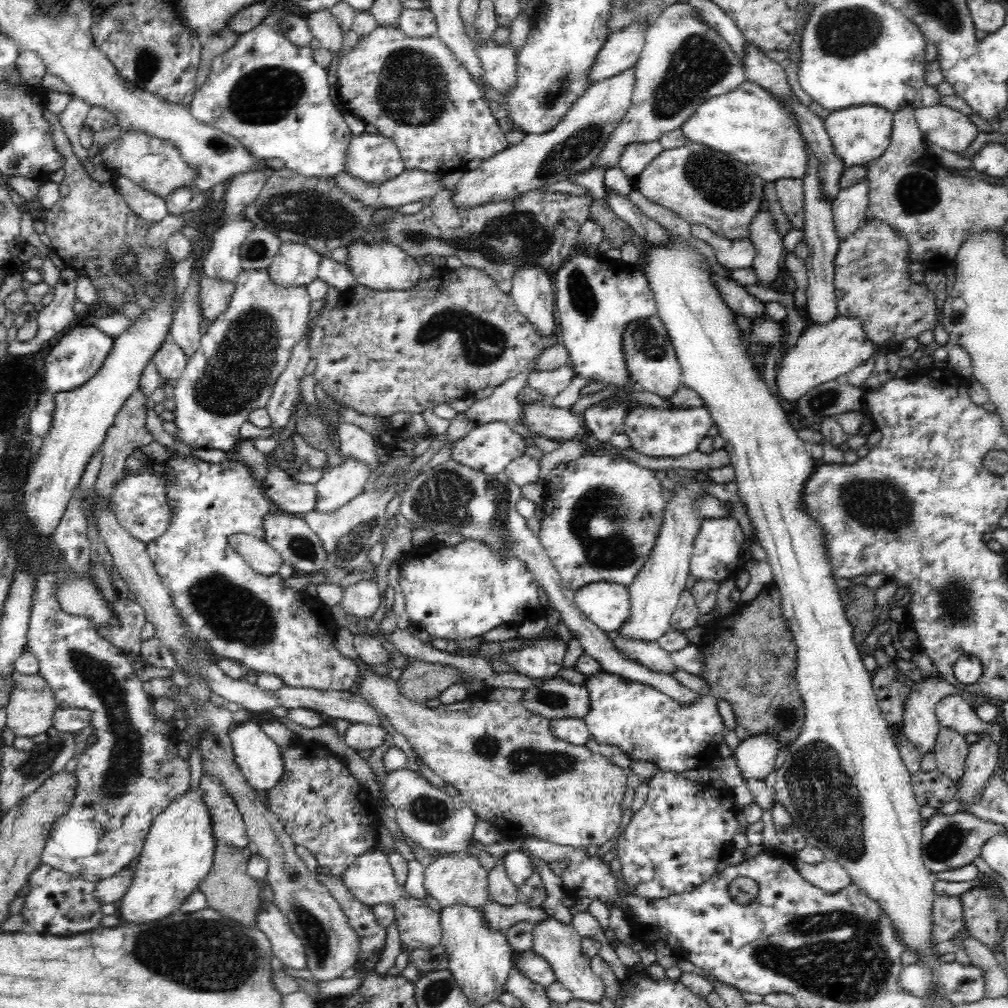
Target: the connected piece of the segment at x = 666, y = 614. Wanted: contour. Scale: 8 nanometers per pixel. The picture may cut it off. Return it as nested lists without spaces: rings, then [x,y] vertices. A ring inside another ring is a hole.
[[[692,478],[686,480],[684,488],[676,488],[672,494],[672,502],[667,502],[664,510],[663,524],[660,536],[656,538],[656,546],[645,560],[644,566],[628,587],[630,597],[630,618],[615,632],[620,637],[632,640],[654,642],[671,628],[670,621],[680,592],[686,586],[689,572],[689,560],[693,550],[693,543],[700,528],[700,518],[696,506],[692,504],[692,496],[702,496],[704,490]]]

